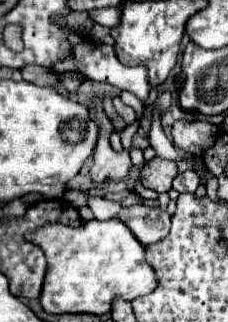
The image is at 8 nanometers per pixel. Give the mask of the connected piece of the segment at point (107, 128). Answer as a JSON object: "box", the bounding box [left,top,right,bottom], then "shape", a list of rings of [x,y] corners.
{"box":[90,106,132,184],"shape":[[[96,106],[98,110],[98,118],[100,118],[100,140],[94,152],[94,164],[90,170],[90,178],[96,184],[104,184],[104,182],[112,182],[112,180],[124,180],[130,170],[132,170],[132,162],[126,150],[122,152],[114,152],[110,148],[110,134],[112,134],[112,122],[106,118],[104,110],[100,106]]]}

